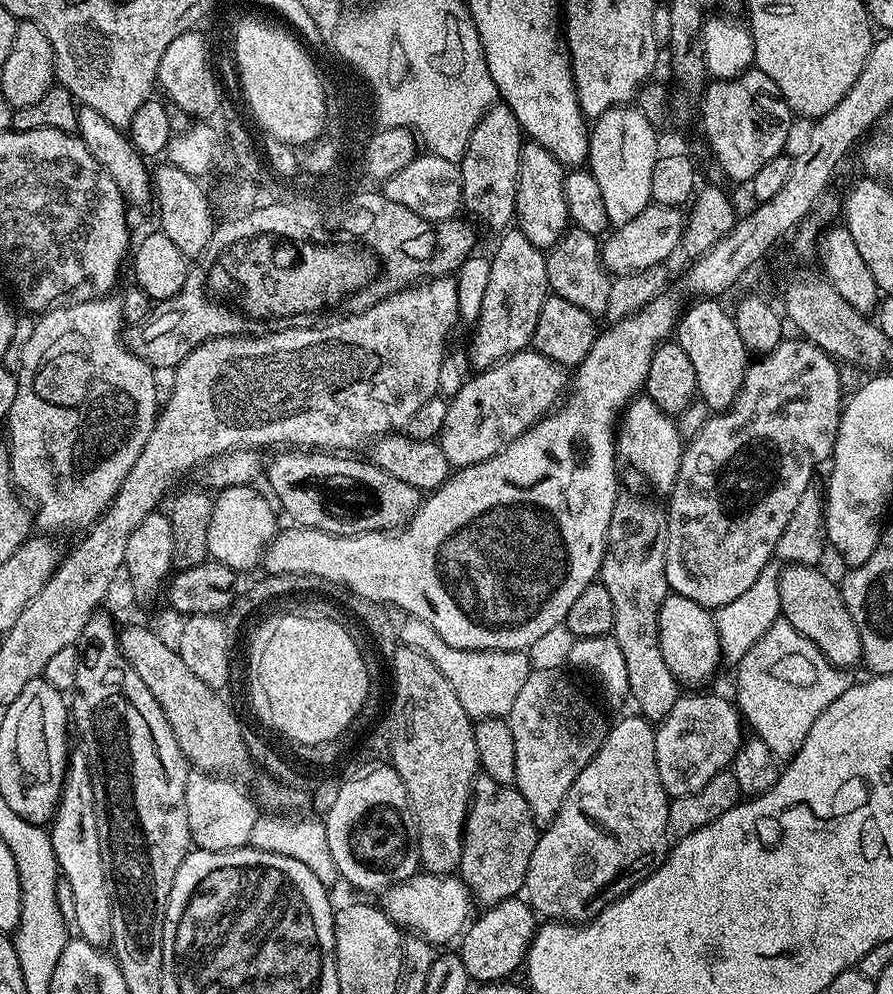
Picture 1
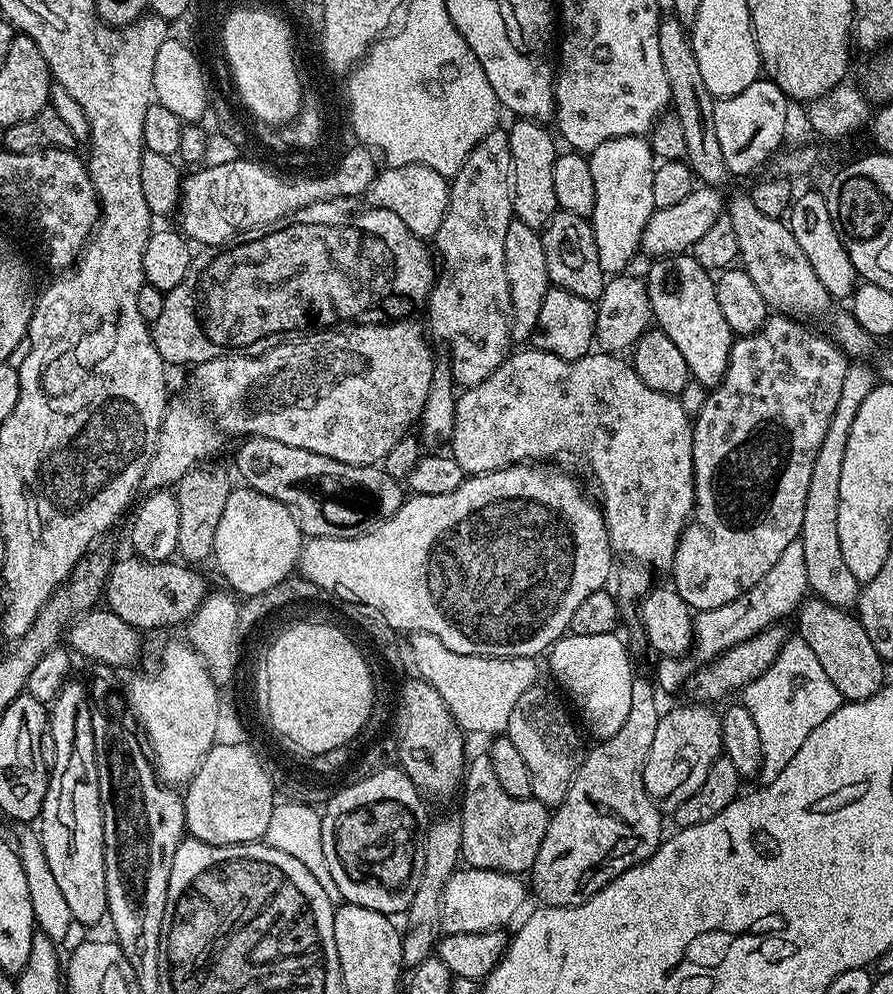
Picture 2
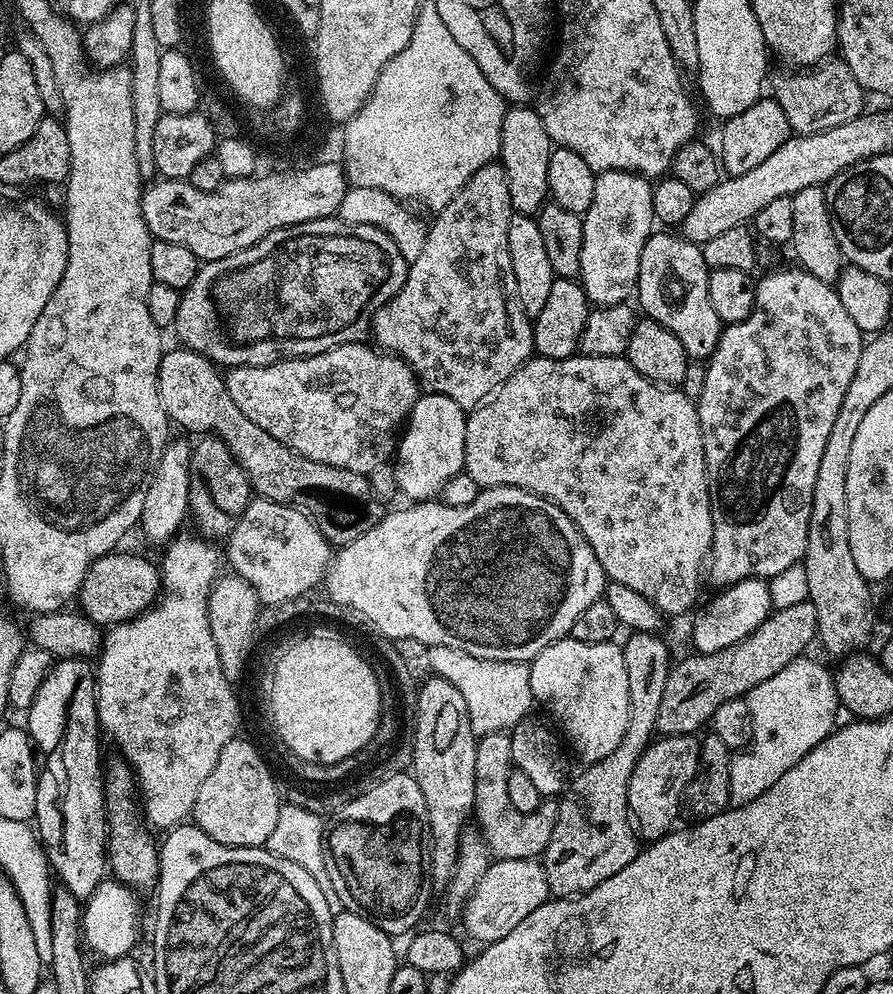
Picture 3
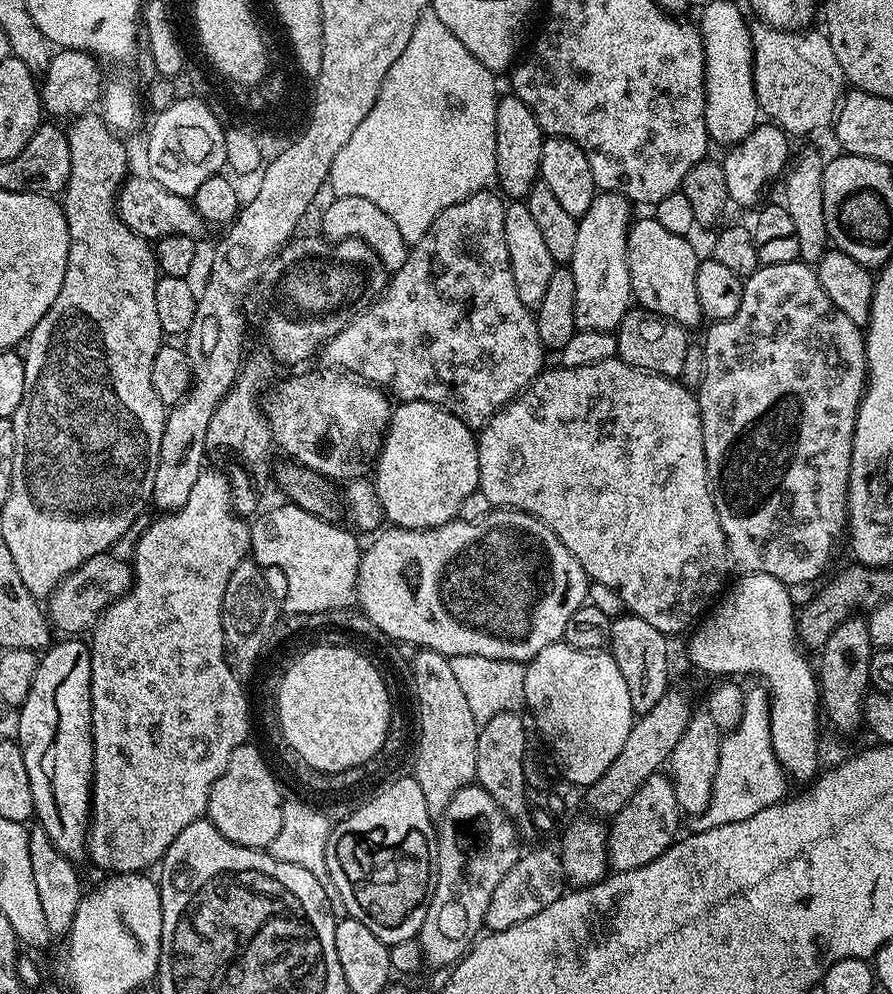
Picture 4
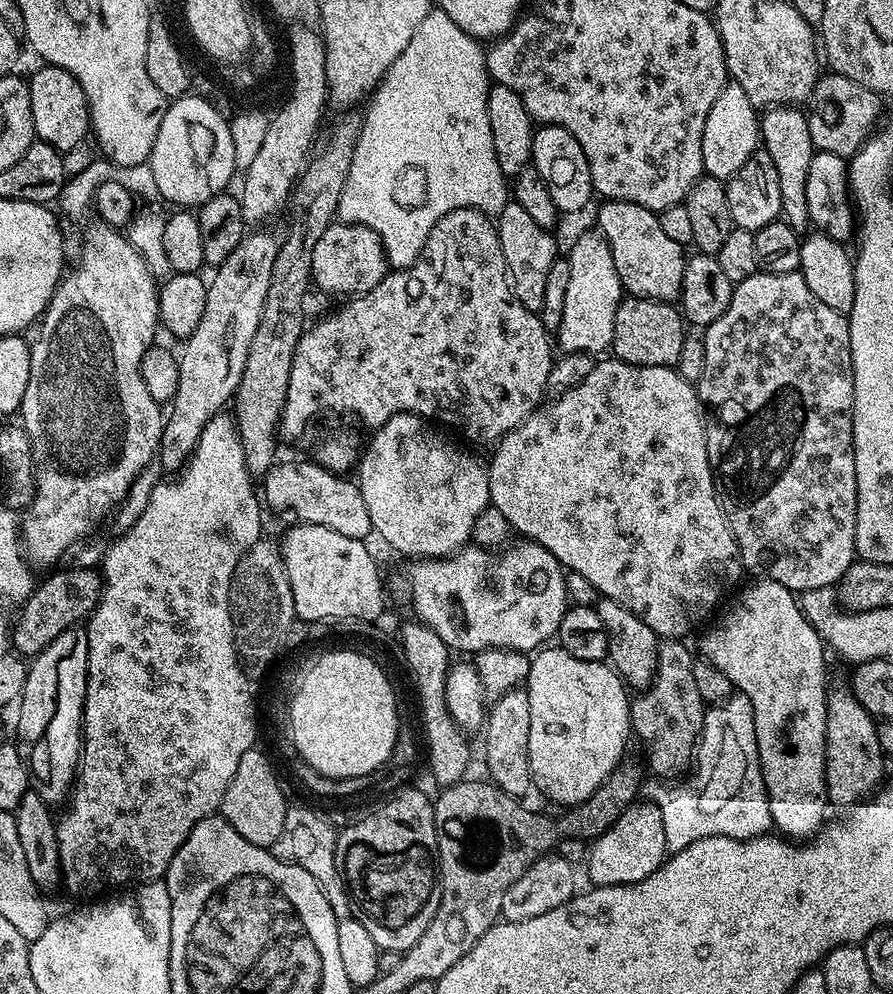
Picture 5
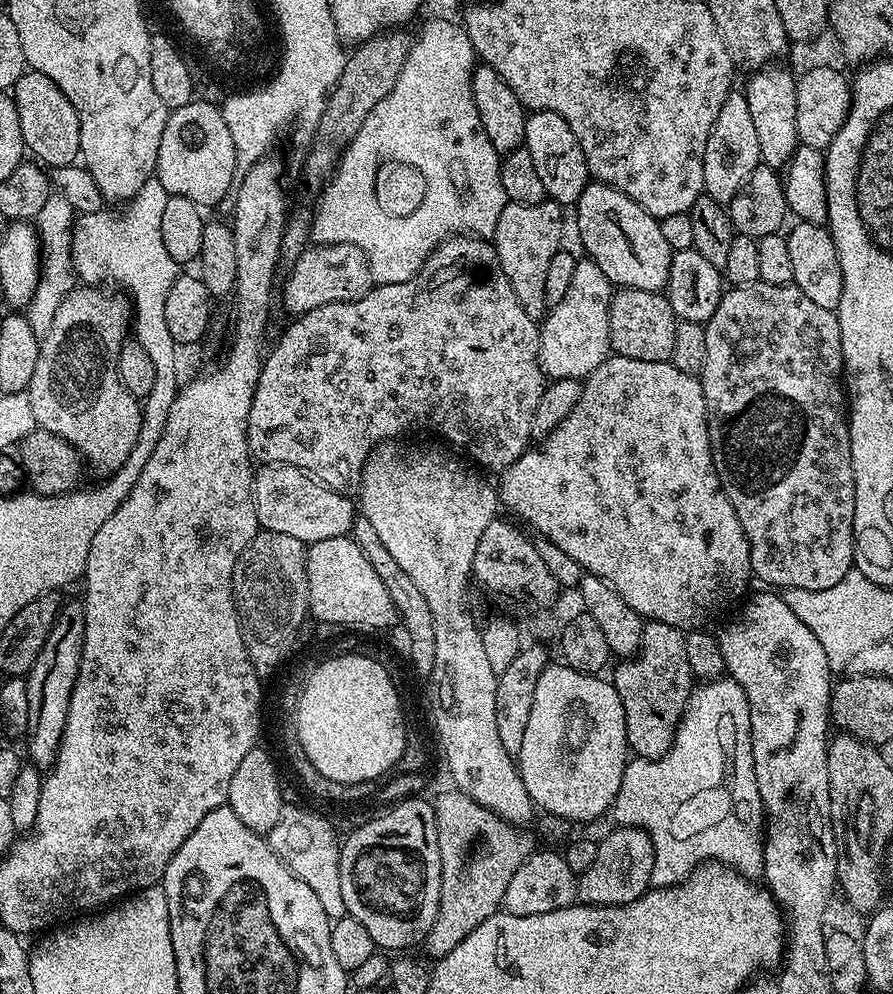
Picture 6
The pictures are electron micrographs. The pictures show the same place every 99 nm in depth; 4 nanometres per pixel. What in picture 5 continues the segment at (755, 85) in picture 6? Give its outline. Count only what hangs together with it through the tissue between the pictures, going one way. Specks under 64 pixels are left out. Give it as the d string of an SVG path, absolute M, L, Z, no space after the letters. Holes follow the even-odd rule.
M769 107L760 116L760 139L763 151L770 154L774 161L774 170L778 170L778 190L782 190L783 219L799 233L809 227L808 207L806 206L806 174L810 170L813 146L808 129L808 117L799 107Z

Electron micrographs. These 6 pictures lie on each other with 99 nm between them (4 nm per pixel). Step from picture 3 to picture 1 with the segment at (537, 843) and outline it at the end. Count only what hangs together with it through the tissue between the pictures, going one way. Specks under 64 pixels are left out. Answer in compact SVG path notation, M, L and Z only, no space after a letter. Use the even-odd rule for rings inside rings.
M477 775L464 823L458 875L479 903L481 900L484 906L496 905L523 889L537 835L537 821L532 819L532 811L519 790L511 784L494 782L489 776Z

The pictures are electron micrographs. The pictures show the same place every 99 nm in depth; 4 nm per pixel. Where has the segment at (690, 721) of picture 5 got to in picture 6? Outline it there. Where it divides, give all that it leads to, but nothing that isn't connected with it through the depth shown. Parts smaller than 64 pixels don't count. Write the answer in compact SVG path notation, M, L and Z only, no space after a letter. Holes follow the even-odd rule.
M645 623L644 641L635 658L625 659L610 676L618 698L624 707L628 747L639 759L660 760L672 749L676 729L688 709L688 699L694 691L690 662L686 662L685 633L674 626Z

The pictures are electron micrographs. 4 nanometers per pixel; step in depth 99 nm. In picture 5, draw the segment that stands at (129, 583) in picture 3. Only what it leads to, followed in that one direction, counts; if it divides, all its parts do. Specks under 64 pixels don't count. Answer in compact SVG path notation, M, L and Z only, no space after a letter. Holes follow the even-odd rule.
M75 566L76 568L64 568L61 567L59 570L61 572L56 572L53 574L53 576L48 576L45 578L44 581L37 583L35 587L32 589L32 593L28 596L27 600L24 601L22 607L19 609L20 612L20 617L17 618L15 617L14 623L11 625L10 628L10 644L13 649L19 655L25 657L25 658L35 658L38 653L41 652L46 646L50 646L50 642L54 642L54 638L58 638L58 634L62 634L65 632L67 628L74 628L77 627L81 622L87 621L88 617L91 616L92 612L96 608L97 602L100 600L100 594L102 591L102 576L99 571L95 567L92 566Z

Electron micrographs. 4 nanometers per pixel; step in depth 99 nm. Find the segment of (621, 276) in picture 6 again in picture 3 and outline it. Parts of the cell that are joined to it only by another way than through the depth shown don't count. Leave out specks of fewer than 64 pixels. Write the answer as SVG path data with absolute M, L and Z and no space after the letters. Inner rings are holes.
M653 231L646 246L642 246L634 296L640 299L639 311L647 319L666 326L666 330L682 342L689 361L704 362L714 354L722 331L722 322L718 314L714 314L714 306L710 306L710 269L701 245L685 240L683 235L671 236L668 232L671 231Z

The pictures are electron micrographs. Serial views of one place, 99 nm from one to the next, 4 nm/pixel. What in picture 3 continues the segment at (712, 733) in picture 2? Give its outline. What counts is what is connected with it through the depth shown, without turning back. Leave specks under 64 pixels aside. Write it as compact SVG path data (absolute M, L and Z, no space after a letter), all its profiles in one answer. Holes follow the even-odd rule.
M684 734L665 736L655 739L652 744L645 749L640 756L638 763L635 764L634 774L627 788L627 802L629 813L631 814L635 827L641 837L645 836L645 841L660 840L667 832L673 831L677 814L680 814L680 805L683 801L685 790L690 781L696 776L700 761L700 743L695 735Z

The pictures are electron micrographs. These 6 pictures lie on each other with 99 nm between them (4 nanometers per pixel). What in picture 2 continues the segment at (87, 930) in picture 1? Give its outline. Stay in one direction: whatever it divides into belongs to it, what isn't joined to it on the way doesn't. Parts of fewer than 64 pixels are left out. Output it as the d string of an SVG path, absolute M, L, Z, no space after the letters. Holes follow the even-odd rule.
M69 682L50 705L47 726L47 731L52 732L50 775L38 817L38 835L46 862L77 925L105 923L108 915L104 815L94 750L94 708L88 705L88 700L90 692L87 687Z

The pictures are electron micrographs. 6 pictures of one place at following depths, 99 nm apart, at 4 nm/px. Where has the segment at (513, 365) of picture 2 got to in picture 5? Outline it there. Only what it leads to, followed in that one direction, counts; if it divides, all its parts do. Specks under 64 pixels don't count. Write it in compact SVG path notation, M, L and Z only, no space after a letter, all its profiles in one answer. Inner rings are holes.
M615 358L607 359L597 362L594 370L590 370L590 374L586 374L578 386L559 393L552 405L541 403L540 407L535 408L517 428L507 432L495 445L496 453L492 461L486 464L490 504L502 510L502 518L506 518L513 533L520 532L516 534L550 550L550 554L554 554L554 558L558 558L558 562L568 572L582 574L582 578L593 584L601 597L618 602L626 606L626 610L638 614L638 618L642 618L642 622L646 622L646 626L650 626L650 630L654 630L657 636L684 638L687 632L695 633L717 611L716 603L723 598L727 588L735 589L741 583L739 580L742 573L740 551L728 519L720 509L716 484L712 480L712 467L706 446L706 409L700 402L700 393L693 381L683 380L675 367L634 366Z

